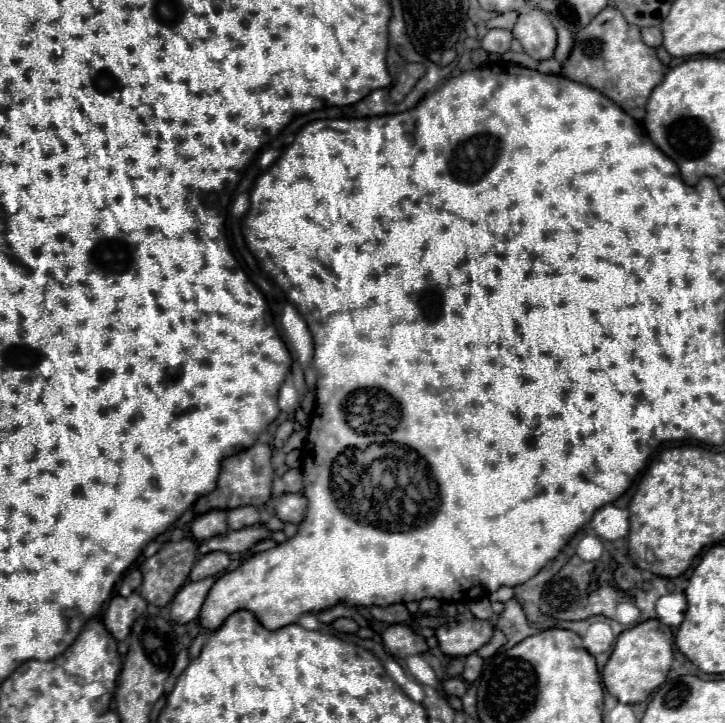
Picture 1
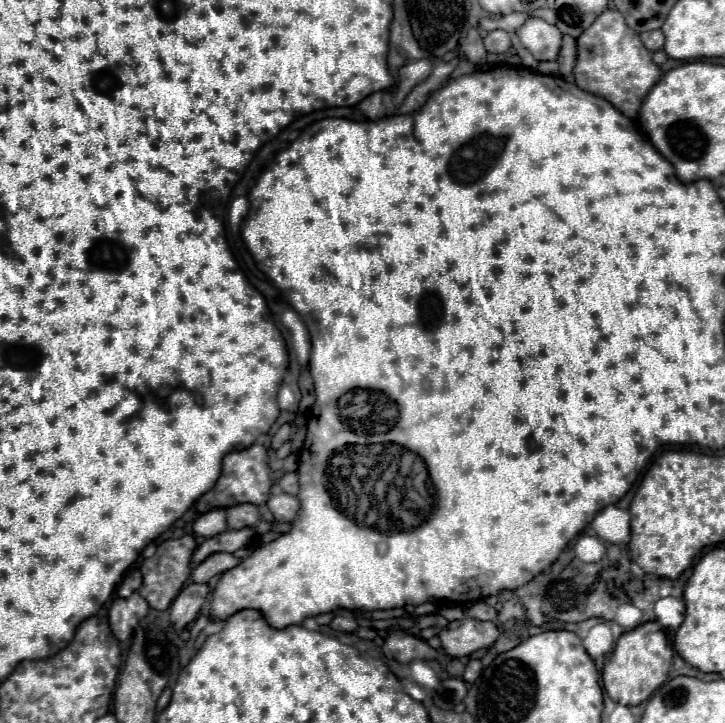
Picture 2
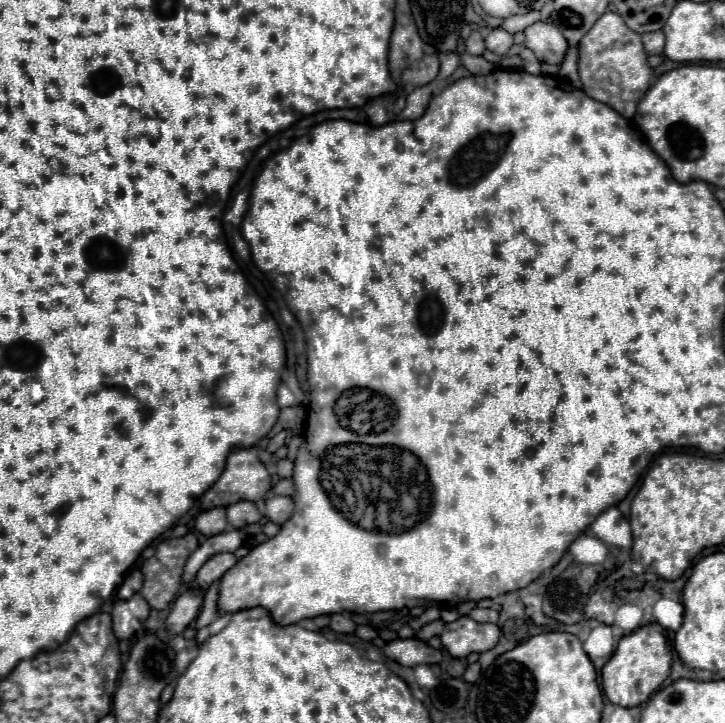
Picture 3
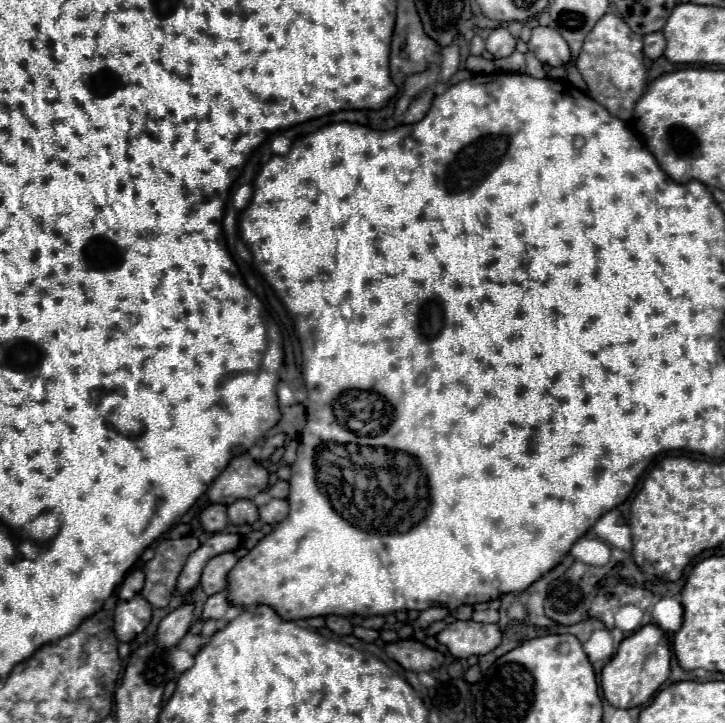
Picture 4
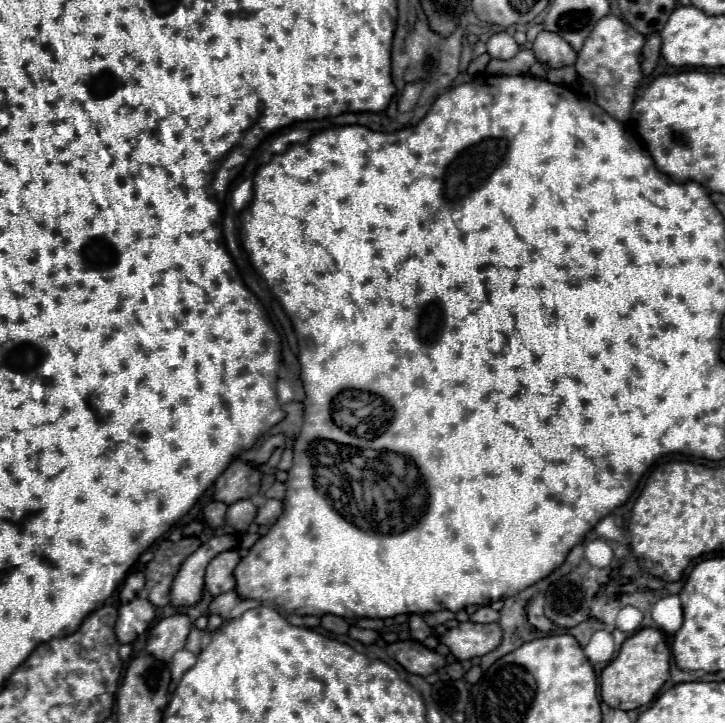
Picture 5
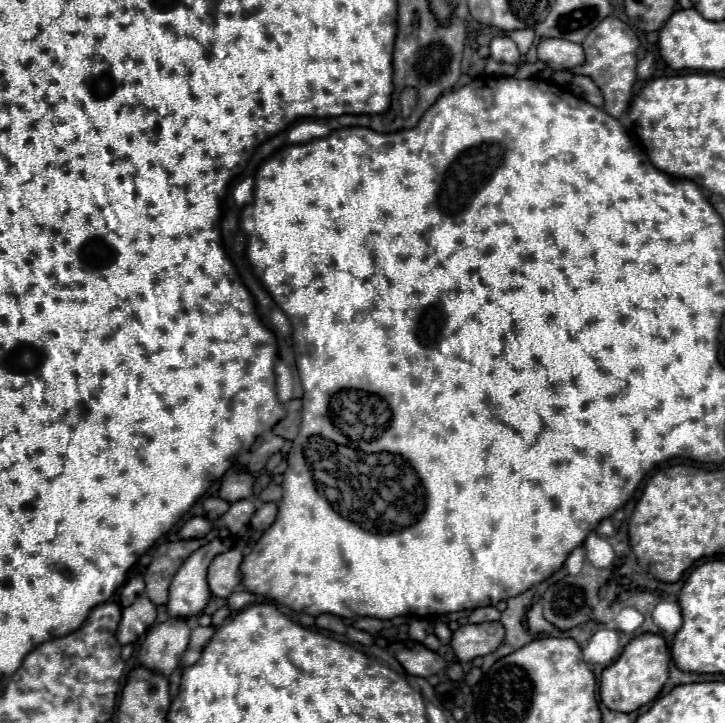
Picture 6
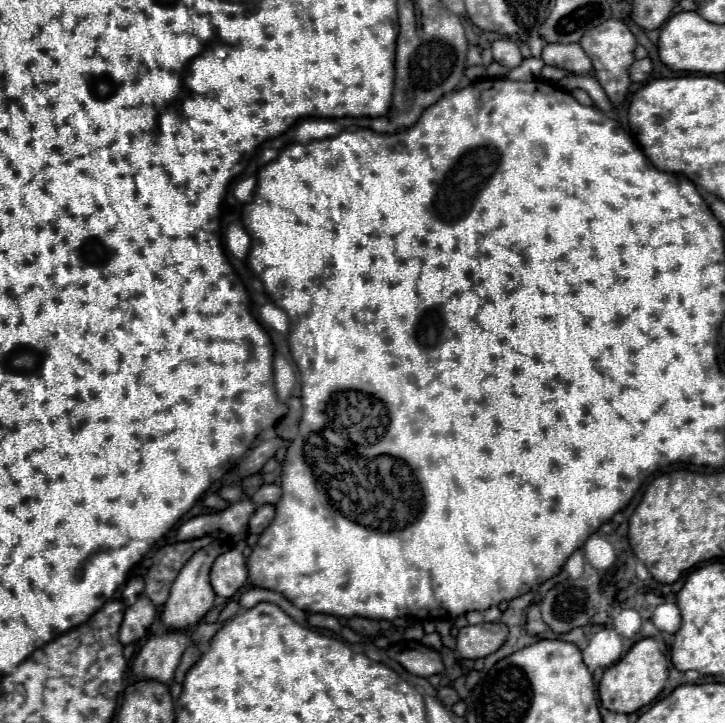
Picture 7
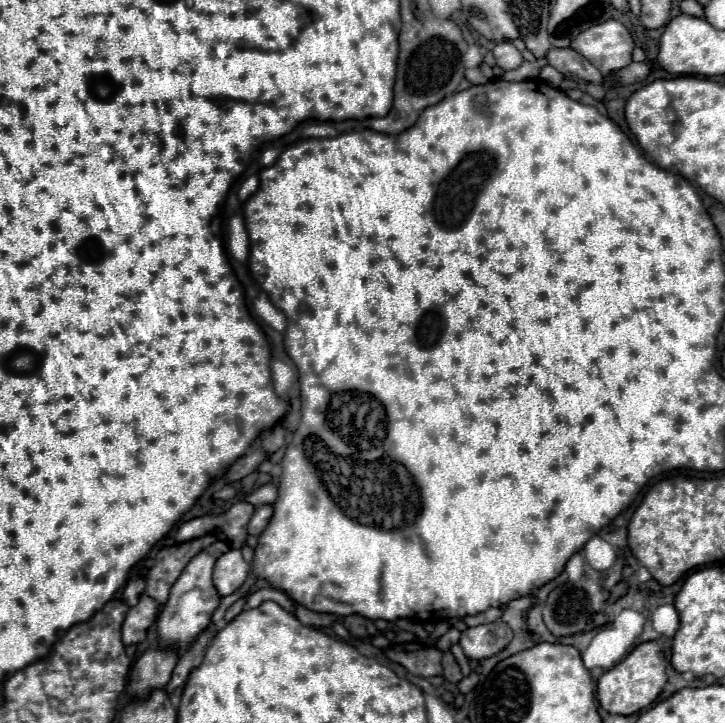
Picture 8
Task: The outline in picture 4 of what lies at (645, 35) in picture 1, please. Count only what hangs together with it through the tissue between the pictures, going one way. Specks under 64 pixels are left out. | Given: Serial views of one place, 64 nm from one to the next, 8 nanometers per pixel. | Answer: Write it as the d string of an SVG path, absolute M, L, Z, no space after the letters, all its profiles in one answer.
M652 32L652 34L644 36L644 54L646 54L648 58L656 60L656 58L662 56L664 44L666 44L664 34L662 34L662 32Z

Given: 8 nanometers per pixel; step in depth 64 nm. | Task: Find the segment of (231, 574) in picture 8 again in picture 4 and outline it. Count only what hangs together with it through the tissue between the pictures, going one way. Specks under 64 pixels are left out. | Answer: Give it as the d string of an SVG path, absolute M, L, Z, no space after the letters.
M224 552L214 556L206 566L204 572L200 576L200 586L202 590L210 596L216 592L222 592L226 588L226 576L228 572L234 568L234 564L238 562L234 552Z

